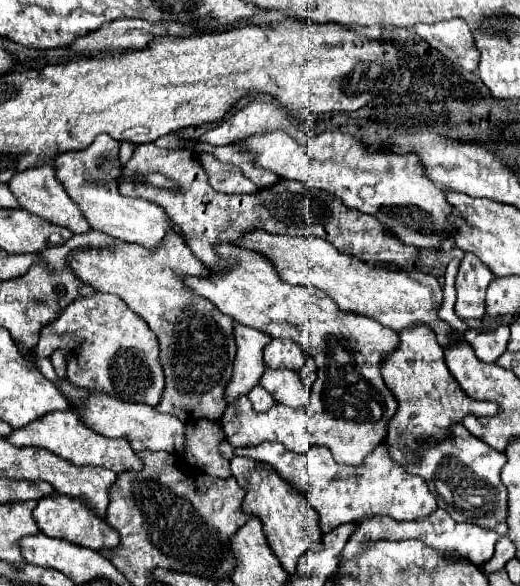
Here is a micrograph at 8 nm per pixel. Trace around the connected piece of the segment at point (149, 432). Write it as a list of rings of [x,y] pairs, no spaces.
[[[97,392],[89,394],[89,408],[85,412],[79,412],[79,416],[89,424],[89,428],[97,430],[99,434],[107,438],[125,438],[135,452],[141,450],[165,450],[171,454],[183,454],[185,452],[185,422],[181,422],[177,416],[157,412],[155,408],[147,404],[129,404],[111,396],[97,396]]]

